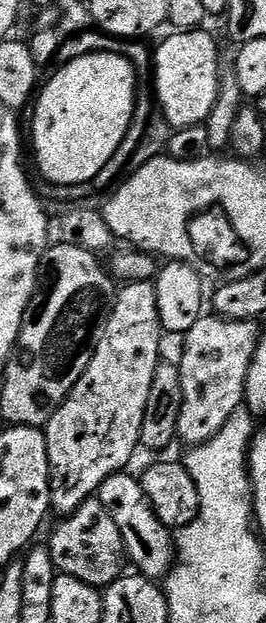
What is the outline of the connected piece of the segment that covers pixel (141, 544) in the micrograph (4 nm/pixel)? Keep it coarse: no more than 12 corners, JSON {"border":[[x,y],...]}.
{"border":[[113,474],[96,498],[120,528],[129,565],[165,579],[176,542],[141,481]]}

